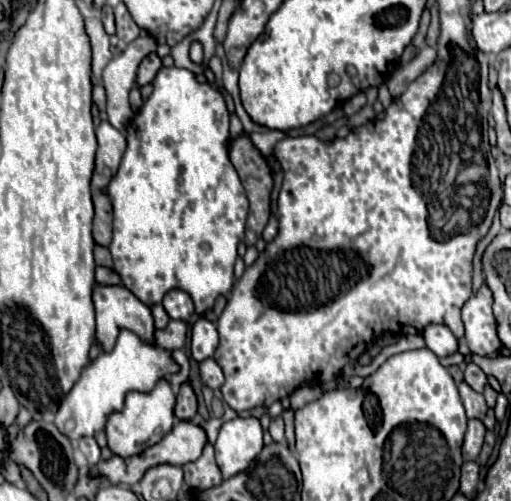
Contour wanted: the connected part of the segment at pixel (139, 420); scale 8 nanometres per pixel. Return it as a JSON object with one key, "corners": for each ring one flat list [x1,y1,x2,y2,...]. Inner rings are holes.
{"corners":[[167,378,159,380,151,392,129,392,125,398,125,406,119,412,111,412,107,416,105,434,109,450,115,456,129,458,143,452,147,446,157,444,167,432,171,432,175,422,175,394]]}

